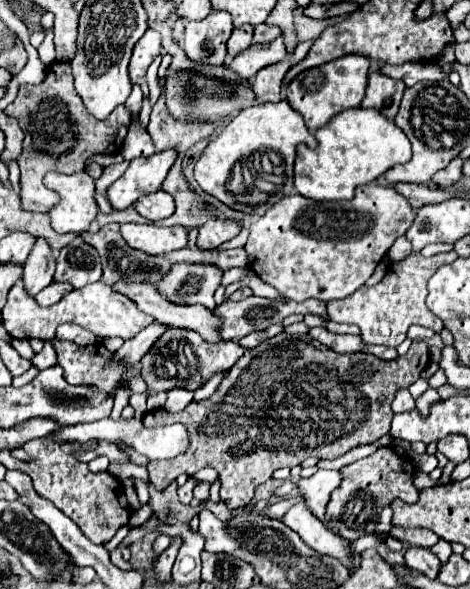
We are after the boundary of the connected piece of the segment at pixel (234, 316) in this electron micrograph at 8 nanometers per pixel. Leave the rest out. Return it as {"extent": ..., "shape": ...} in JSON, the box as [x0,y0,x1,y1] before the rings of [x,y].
{"extent":[215,296,325,340],"shape":[[[249,296],[241,302],[223,302],[221,306],[215,308],[215,314],[223,316],[223,326],[221,326],[221,336],[225,340],[239,340],[249,332],[255,330],[265,330],[271,324],[279,324],[283,322],[285,316],[289,314],[319,314],[325,316],[325,302],[321,300],[307,300],[303,304],[297,302],[275,302],[275,300],[267,300],[261,296]]]}

